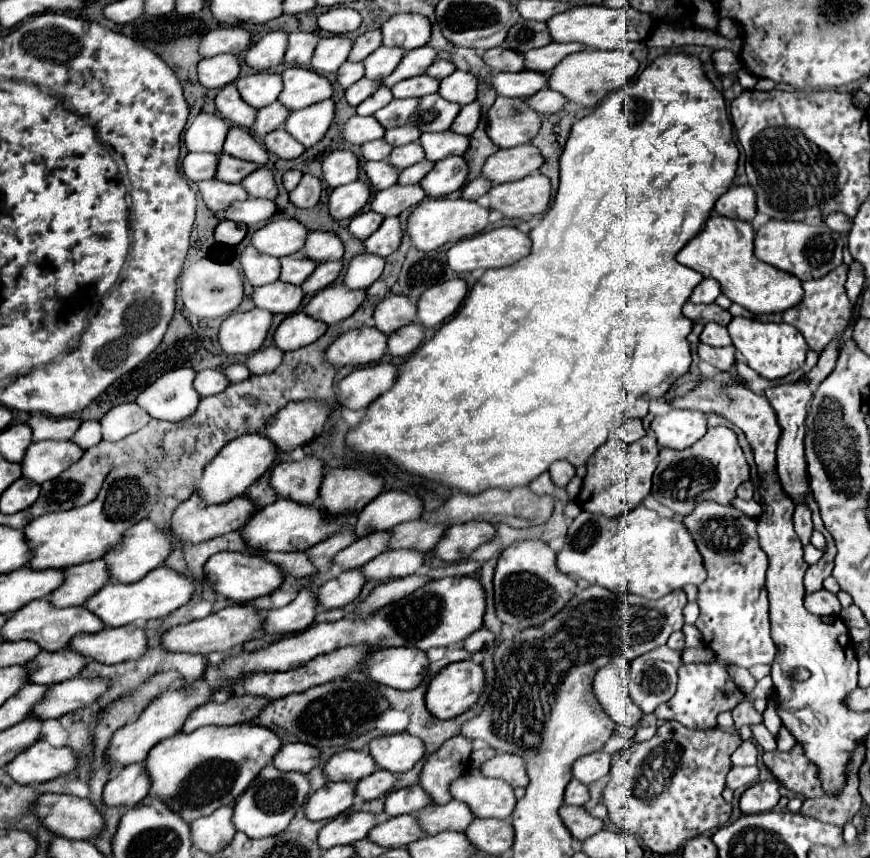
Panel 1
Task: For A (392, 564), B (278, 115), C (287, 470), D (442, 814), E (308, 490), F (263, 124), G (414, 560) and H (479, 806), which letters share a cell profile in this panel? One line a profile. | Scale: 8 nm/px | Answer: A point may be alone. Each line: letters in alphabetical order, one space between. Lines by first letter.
A G
B F
C E
D
H

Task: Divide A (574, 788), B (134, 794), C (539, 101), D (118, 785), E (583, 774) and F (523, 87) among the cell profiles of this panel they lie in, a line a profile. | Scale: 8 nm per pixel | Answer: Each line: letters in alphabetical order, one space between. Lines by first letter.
A
B D
C
E
F

